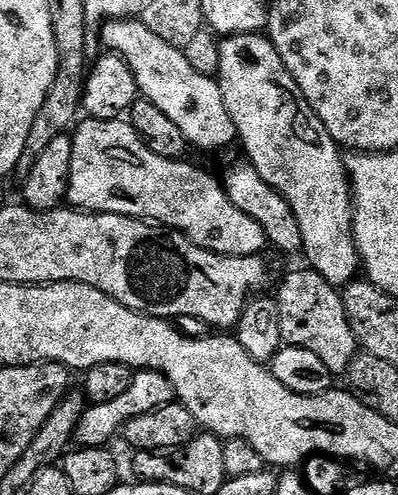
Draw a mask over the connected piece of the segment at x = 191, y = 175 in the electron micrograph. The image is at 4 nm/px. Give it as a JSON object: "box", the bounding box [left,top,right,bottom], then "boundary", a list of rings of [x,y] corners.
{"box":[67,117,268,258],"boundary":[[[85,117],[83,121],[75,127],[72,134],[74,160],[67,201],[75,209],[89,214],[121,214],[127,218],[163,224],[171,230],[181,230],[191,242],[202,248],[212,250],[215,254],[229,254],[232,258],[251,258],[259,255],[260,249],[268,246],[268,237],[262,224],[258,224],[258,220],[242,212],[229,200],[219,177],[211,178],[206,171],[199,170],[180,158],[156,154],[143,136],[132,127],[131,121],[103,122],[90,117]]]}

